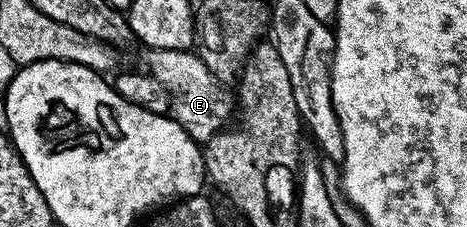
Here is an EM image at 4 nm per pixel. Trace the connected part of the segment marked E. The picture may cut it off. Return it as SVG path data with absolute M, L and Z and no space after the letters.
M148 49L144 61L147 72L158 79L171 97L170 115L198 143L209 141L233 120L234 97L212 75L194 51L185 49Z

